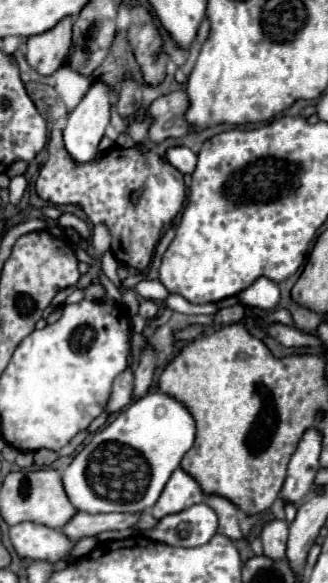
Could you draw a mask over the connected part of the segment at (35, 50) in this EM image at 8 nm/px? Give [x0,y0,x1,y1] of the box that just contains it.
[27,17,71,75]

